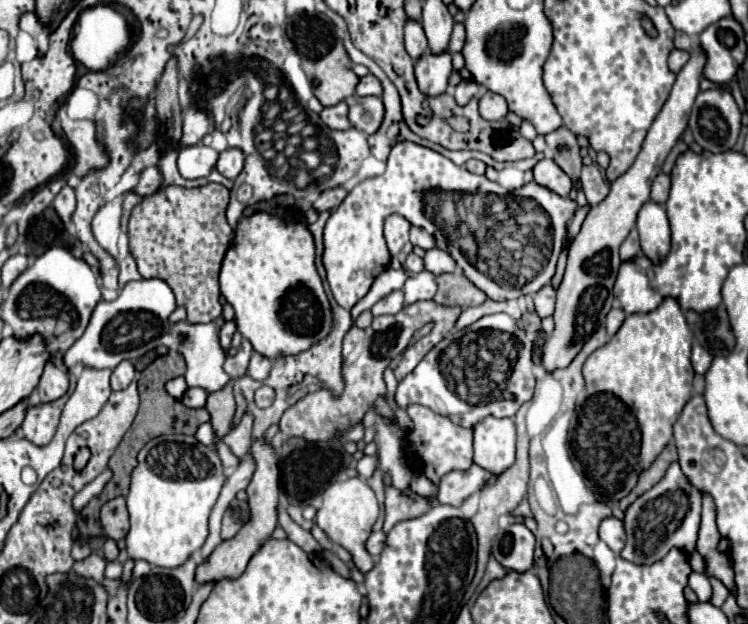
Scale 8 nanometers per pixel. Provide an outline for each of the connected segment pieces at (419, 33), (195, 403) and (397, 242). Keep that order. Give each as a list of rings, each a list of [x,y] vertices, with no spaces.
[[[408,19],[404,25],[404,45],[406,45],[406,53],[416,61],[420,59],[420,53],[428,51],[428,41],[424,35],[424,29],[418,21]]]
[[[186,389],[186,393],[184,393],[184,397],[180,399],[186,407],[194,407],[194,409],[198,409],[198,407],[204,407],[206,405],[206,391],[204,389]]]
[[[390,215],[384,223],[384,239],[388,245],[388,251],[392,257],[398,257],[398,253],[402,251],[404,243],[408,241],[408,231],[410,231],[410,223],[400,217],[400,215]]]

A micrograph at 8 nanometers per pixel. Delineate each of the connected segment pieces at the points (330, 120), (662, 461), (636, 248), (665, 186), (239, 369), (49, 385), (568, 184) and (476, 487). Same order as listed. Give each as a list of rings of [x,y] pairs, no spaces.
[[[340,101],[338,105],[324,107],[324,111],[320,113],[320,119],[330,129],[338,129],[338,131],[340,129],[348,129],[350,127],[350,121],[348,121],[348,105],[344,101]]]
[[[670,443],[670,445],[656,457],[656,461],[650,465],[650,469],[646,469],[646,471],[640,475],[638,485],[632,489],[632,493],[620,501],[620,509],[626,511],[628,505],[632,505],[632,501],[636,501],[636,497],[640,497],[640,495],[646,493],[648,489],[652,489],[652,485],[656,485],[656,483],[664,477],[666,469],[668,469],[668,465],[670,465],[672,461],[678,461],[678,453],[676,453],[674,443]]]
[[[632,229],[630,235],[626,237],[626,241],[620,247],[620,257],[622,257],[622,261],[632,261],[640,255],[642,255],[642,249],[640,249],[640,243],[638,243],[638,231]]]
[[[660,173],[654,183],[652,183],[652,191],[650,191],[650,199],[656,201],[658,205],[664,205],[668,201],[668,193],[670,193],[670,177]]]
[[[242,339],[242,345],[240,345],[238,353],[226,359],[224,371],[226,371],[228,375],[232,375],[232,379],[234,379],[234,381],[238,381],[240,377],[244,377],[244,375],[246,375],[246,369],[248,369],[248,361],[250,361],[252,351],[254,351],[254,349],[252,349],[250,341],[248,341],[248,339]]]
[[[46,363],[44,373],[42,373],[36,389],[38,389],[38,395],[40,395],[42,403],[60,399],[68,391],[68,373],[64,369],[56,367],[54,363]]]
[[[542,159],[534,167],[534,181],[542,187],[548,187],[550,191],[558,193],[560,197],[568,197],[572,191],[572,181],[570,177],[556,165],[552,159]]]
[[[472,465],[468,471],[452,471],[440,479],[438,501],[442,505],[460,507],[472,493],[480,491],[482,485],[488,481],[488,473],[478,465]]]

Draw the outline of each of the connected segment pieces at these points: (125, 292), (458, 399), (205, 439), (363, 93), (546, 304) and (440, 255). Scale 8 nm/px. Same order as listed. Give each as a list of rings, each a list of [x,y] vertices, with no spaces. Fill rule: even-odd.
[[[162,279],[130,281],[114,301],[100,301],[92,313],[92,321],[84,331],[84,337],[66,351],[66,367],[84,363],[94,369],[114,369],[120,361],[136,361],[150,349],[160,345],[160,337],[168,331],[168,317],[176,309],[176,299],[170,285]]]
[[[506,313],[486,315],[480,321],[472,323],[460,333],[446,335],[436,347],[432,347],[426,357],[408,373],[396,389],[396,405],[406,409],[412,403],[424,405],[434,413],[450,417],[460,427],[474,429],[484,417],[514,417],[522,403],[530,401],[534,393],[534,371],[532,371],[532,343],[526,339],[524,329]]]
[[[202,423],[202,425],[198,427],[198,431],[196,431],[196,439],[198,439],[200,443],[208,445],[208,447],[212,447],[212,445],[214,445],[214,441],[218,441],[218,437],[214,435],[214,431],[212,431],[212,425],[210,425],[210,423]]]
[[[366,75],[360,79],[360,83],[356,87],[356,95],[358,97],[368,97],[368,95],[382,97],[382,83],[374,75]]]
[[[546,285],[540,289],[540,293],[534,295],[534,307],[540,317],[550,317],[554,313],[554,303],[556,303],[556,291],[552,285]]]
[[[438,247],[426,251],[424,257],[424,267],[428,271],[432,271],[434,275],[442,275],[442,273],[454,273],[456,271],[456,261],[450,257],[448,251],[442,251]]]

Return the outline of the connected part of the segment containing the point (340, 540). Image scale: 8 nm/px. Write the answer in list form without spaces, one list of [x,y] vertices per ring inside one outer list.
[[[354,477],[342,483],[332,483],[326,491],[324,491],[324,505],[318,509],[316,513],[316,525],[330,537],[330,541],[342,545],[350,555],[354,565],[362,571],[368,573],[374,567],[374,561],[370,557],[370,553],[366,551],[366,539],[372,533],[372,525],[378,519],[378,501],[374,491],[366,485],[364,479]]]

